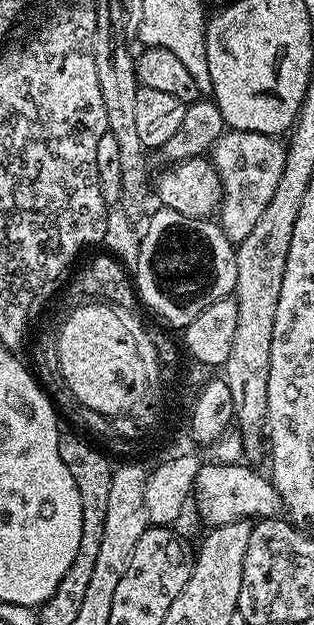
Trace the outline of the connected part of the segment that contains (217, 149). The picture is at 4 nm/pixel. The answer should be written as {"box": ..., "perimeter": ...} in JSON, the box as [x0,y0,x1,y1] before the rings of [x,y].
{"box":[210,130,286,242],"perimeter":[[[225,130],[210,151],[210,163],[216,169],[222,196],[218,209],[218,223],[226,238],[239,242],[254,230],[254,222],[262,218],[262,210],[274,198],[282,166],[286,162],[286,144],[283,139],[266,134]]]}

